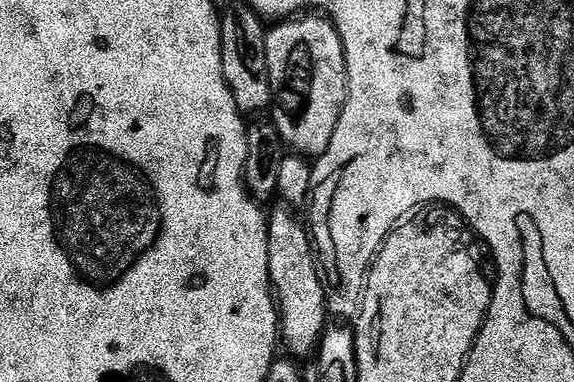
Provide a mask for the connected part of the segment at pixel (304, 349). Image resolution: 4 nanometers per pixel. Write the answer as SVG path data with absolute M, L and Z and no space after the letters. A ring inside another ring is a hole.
M279 205L275 212L270 212L267 220L267 244L269 245L269 277L276 304L279 309L279 333L282 346L288 347L290 354L295 357L307 355L318 348L324 338L323 326L329 322L327 313L327 298L325 297L325 279L319 276L319 267L315 264L315 251L306 226L303 227L291 215L286 206Z

